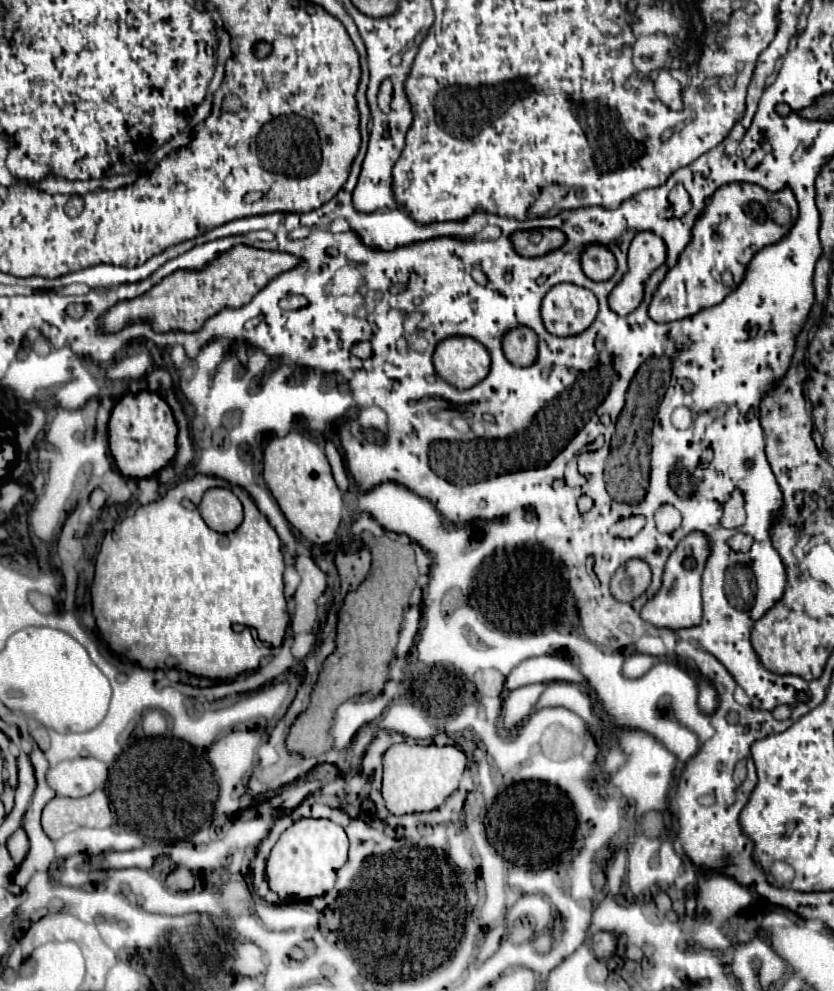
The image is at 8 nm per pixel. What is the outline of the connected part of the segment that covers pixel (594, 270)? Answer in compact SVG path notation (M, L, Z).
M601 244L585 248L585 252L581 256L581 266L583 266L583 272L595 282L609 280L617 270L615 256L611 254L609 248L605 248Z

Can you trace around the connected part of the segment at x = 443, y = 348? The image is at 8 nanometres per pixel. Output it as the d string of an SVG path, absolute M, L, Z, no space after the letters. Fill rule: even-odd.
M453 336L435 348L433 364L445 382L465 390L489 374L491 356L481 342L469 336Z

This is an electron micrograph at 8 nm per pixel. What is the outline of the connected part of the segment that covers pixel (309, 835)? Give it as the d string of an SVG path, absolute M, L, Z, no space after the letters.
M301 818L281 834L267 858L269 888L281 900L309 900L333 889L337 891L337 870L347 862L347 850L349 840L341 826L323 818Z

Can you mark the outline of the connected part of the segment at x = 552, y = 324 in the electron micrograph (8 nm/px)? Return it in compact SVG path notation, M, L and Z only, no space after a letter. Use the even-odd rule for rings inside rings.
M557 284L543 298L541 316L555 336L577 336L587 330L599 312L595 294L577 284Z

